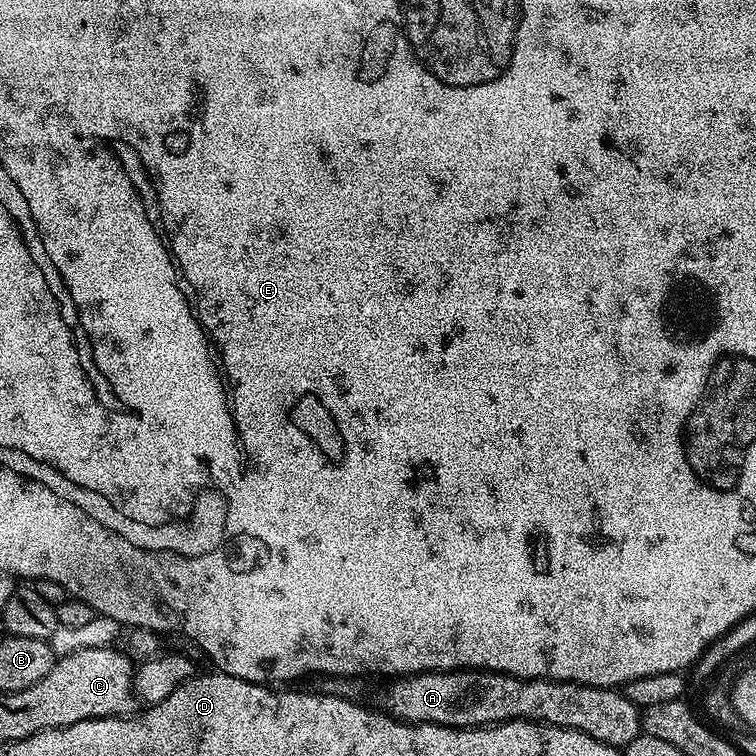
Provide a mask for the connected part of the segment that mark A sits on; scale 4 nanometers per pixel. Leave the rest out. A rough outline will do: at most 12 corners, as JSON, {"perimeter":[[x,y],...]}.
{"perimeter":[[479,670],[391,681],[407,724],[535,720],[611,748],[642,734],[623,691]]}

